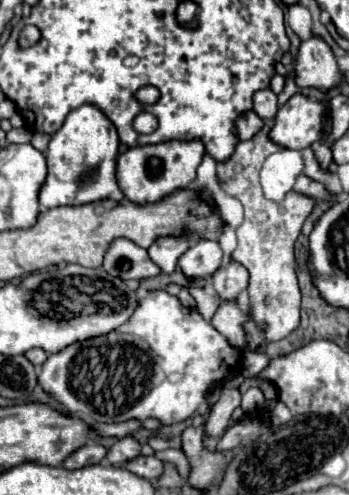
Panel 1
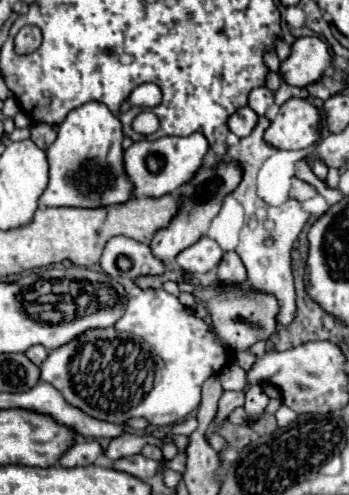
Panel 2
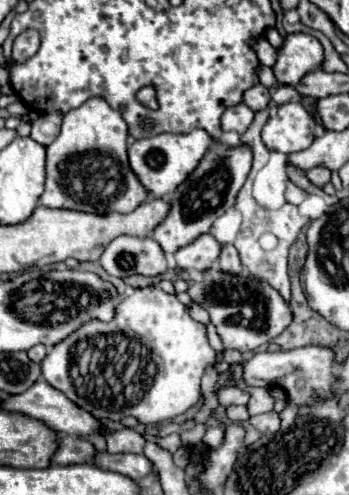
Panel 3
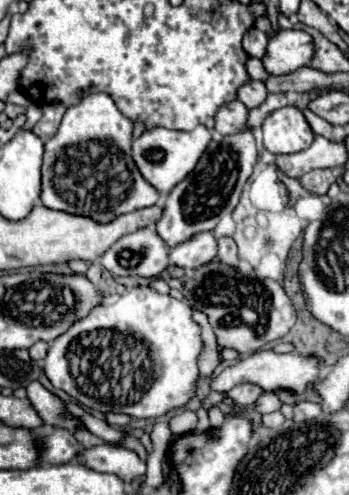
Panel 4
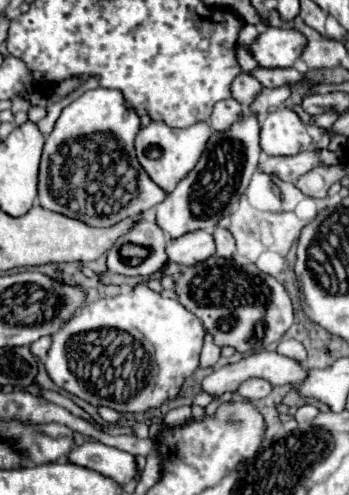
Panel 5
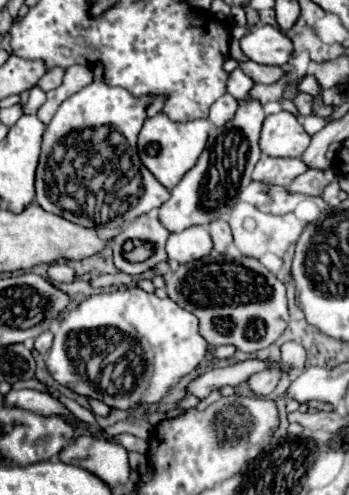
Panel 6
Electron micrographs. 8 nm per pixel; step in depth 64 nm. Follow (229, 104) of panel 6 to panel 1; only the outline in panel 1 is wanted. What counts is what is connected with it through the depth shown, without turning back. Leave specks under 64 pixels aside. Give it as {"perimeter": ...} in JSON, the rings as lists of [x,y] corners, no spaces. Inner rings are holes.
{"perimeter":[[[246,112],[244,116],[240,116],[240,120],[236,120],[238,138],[240,140],[250,140],[254,134],[260,132],[262,126],[264,126],[264,120],[260,116],[256,116],[256,112]]]}

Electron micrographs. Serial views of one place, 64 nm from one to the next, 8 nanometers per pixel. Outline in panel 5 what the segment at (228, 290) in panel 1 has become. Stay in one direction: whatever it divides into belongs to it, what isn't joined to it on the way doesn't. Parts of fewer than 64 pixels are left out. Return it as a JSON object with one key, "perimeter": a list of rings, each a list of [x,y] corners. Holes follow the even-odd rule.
{"perimeter":[[[214,228],[214,240],[216,240],[216,254],[226,258],[226,260],[232,260],[234,256],[234,250],[236,250],[236,244],[234,244],[234,238],[228,230],[222,230],[222,228]]]}

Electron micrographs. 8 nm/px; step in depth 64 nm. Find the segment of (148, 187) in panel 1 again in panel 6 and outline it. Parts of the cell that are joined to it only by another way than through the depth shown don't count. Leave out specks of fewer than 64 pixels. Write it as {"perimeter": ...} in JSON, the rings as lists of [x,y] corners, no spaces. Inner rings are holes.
{"perimeter":[[[156,114],[148,118],[138,136],[138,156],[142,164],[152,172],[152,176],[166,188],[172,190],[182,176],[196,164],[198,156],[202,154],[212,124],[208,120],[192,120],[186,124],[176,124],[164,114]]]}

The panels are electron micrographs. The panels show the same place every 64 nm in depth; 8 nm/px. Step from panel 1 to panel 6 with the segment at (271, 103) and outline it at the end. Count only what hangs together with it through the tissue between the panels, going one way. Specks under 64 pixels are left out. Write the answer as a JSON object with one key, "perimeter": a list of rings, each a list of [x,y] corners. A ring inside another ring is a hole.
{"perimeter":[[[236,68],[228,78],[228,94],[232,94],[236,100],[246,100],[250,90],[254,88],[254,80],[246,76],[240,68]]]}

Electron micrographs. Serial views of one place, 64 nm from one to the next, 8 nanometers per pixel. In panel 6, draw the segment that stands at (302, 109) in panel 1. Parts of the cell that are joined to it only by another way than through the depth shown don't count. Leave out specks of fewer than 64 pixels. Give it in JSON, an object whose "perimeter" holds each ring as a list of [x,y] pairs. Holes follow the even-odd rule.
{"perimeter":[[[286,110],[266,116],[260,136],[260,150],[268,156],[302,156],[310,136],[298,118]]]}

